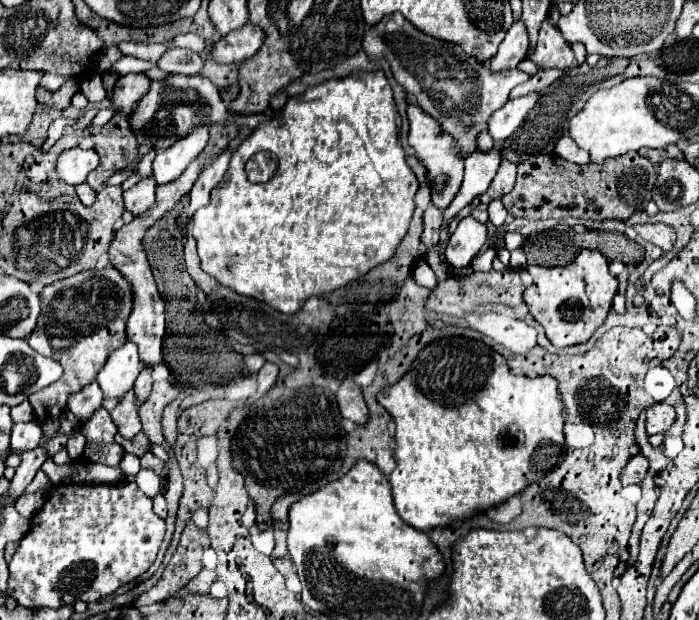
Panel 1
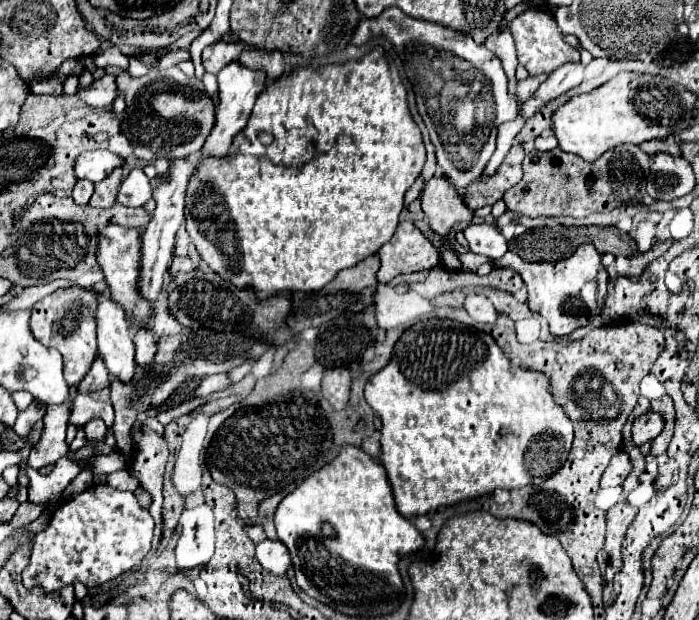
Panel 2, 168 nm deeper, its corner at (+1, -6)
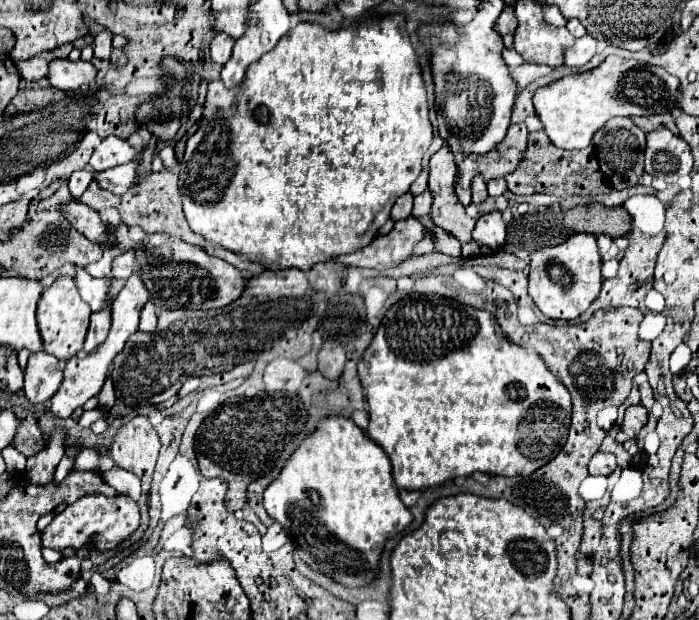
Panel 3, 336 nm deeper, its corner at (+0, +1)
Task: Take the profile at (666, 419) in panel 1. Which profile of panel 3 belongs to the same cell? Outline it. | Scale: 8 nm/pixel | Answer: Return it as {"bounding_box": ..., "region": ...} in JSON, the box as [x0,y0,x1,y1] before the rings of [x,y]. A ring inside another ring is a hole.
{"bounding_box":[617,405,649,443],"region":[[[631,405],[625,411],[625,419],[623,419],[621,431],[617,435],[617,441],[625,443],[629,439],[635,439],[639,435],[639,431],[647,425],[647,421],[649,421],[649,411],[643,405]]]}

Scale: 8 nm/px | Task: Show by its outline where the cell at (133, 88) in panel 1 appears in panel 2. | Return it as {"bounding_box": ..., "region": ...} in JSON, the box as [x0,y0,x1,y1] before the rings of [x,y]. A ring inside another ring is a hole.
{"bounding_box":[78,76,118,108],"region":[[[102,76],[98,80],[94,80],[88,88],[78,88],[78,98],[92,106],[92,108],[102,108],[102,106],[110,106],[114,102],[118,94],[114,76]]]}

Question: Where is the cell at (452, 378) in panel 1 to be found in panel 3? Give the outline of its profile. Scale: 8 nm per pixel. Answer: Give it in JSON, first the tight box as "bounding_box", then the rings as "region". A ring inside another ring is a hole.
{"bounding_box":[359,295,571,491],"region":[[[411,295],[407,299],[401,299],[397,305],[393,305],[385,319],[381,321],[381,327],[365,351],[361,363],[359,363],[359,379],[365,387],[365,399],[369,407],[369,427],[367,435],[383,447],[387,457],[393,465],[393,479],[397,489],[405,491],[421,491],[431,489],[437,485],[443,485],[445,481],[453,481],[457,477],[469,477],[475,471],[487,473],[487,475],[505,475],[505,477],[517,477],[517,475],[531,475],[539,467],[547,465],[551,457],[555,457],[563,445],[567,443],[569,425],[571,425],[571,397],[569,391],[557,381],[557,377],[547,369],[543,359],[537,353],[531,353],[523,347],[511,345],[507,337],[503,335],[501,327],[495,321],[495,315],[489,311],[479,311],[461,303],[455,303],[451,299],[443,299],[439,295]]]}

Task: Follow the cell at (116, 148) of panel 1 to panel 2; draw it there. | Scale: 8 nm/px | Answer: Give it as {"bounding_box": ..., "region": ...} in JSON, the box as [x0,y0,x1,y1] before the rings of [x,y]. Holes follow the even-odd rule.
{"bounding_box":[88,168,122,210],"region":[[[122,168],[114,170],[110,176],[106,176],[102,182],[98,182],[94,186],[94,194],[92,194],[88,204],[94,206],[94,208],[104,208],[104,210],[114,206],[120,182],[122,182]]]}

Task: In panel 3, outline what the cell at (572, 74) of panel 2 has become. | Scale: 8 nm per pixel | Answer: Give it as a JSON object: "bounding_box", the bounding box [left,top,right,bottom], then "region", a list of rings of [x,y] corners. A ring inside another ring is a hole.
{"bounding_box":[563,35,597,67],"region":[[[585,35],[581,39],[575,41],[573,47],[569,47],[563,55],[563,65],[567,67],[583,67],[591,61],[591,57],[595,55],[597,49],[597,41],[591,35]]]}

